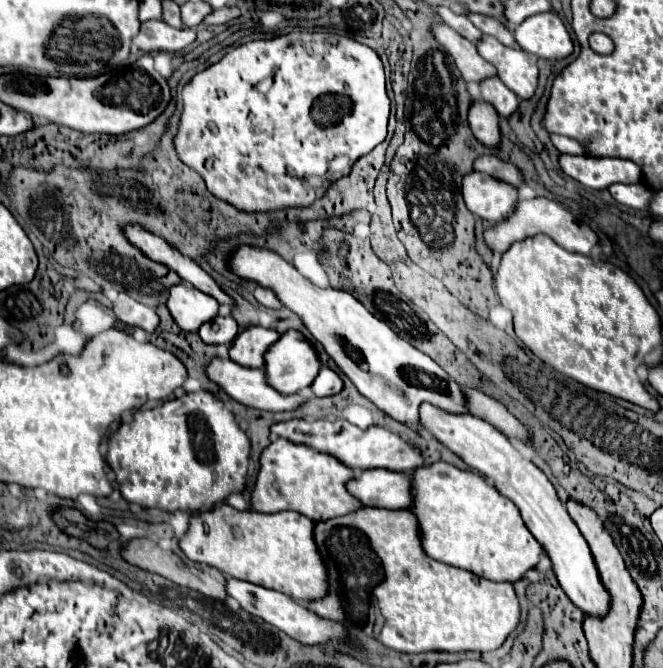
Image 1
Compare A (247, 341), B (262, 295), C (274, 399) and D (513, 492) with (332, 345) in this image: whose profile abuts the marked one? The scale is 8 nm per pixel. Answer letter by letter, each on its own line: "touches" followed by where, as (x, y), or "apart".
A: apart
B: touches (272, 292)
C: apart
D: touches (436, 406)

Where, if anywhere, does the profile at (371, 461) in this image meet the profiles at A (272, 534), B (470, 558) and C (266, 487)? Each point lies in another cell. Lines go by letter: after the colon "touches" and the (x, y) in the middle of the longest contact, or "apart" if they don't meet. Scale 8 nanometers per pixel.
A: apart
B: touches (418, 468)
C: touches (318, 450)

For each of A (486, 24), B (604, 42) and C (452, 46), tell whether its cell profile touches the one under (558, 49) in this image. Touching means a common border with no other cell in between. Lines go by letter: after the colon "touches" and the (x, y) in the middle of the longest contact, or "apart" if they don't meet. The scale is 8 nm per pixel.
A: touches (514, 38)
B: apart
C: apart

